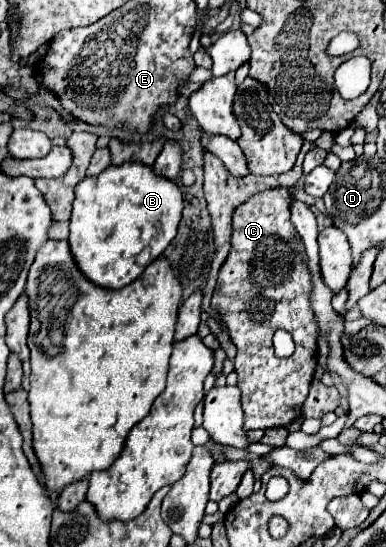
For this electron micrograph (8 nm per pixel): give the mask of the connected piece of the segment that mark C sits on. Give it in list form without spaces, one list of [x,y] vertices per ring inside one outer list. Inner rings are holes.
[[[267,189],[253,195],[247,203],[239,205],[233,215],[233,237],[231,253],[223,263],[217,279],[217,289],[211,299],[211,307],[225,321],[231,341],[237,347],[235,371],[239,375],[237,387],[241,389],[241,405],[245,411],[245,429],[271,429],[287,427],[301,415],[303,401],[307,399],[309,385],[317,367],[317,323],[313,319],[313,309],[309,307],[311,275],[307,271],[305,255],[293,243],[295,229],[291,227],[291,191],[289,189]],[[277,329],[285,329],[293,335],[295,351],[287,359],[273,355],[271,337]]]

